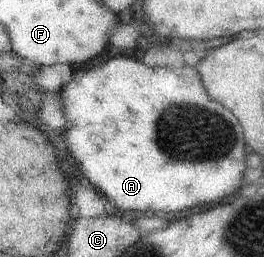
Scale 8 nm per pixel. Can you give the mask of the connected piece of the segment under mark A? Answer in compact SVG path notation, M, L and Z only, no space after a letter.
M105 55L91 64L74 67L71 81L67 85L63 85L59 97L61 97L60 110L63 112L63 117L71 123L71 127L67 127L63 131L63 139L65 139L67 151L77 161L83 177L91 185L95 185L105 197L109 197L115 203L117 212L120 214L139 216L154 215L154 212L157 211L163 211L163 213L167 211L169 213L183 211L183 209L190 209L197 203L215 203L221 197L229 197L229 195L236 193L235 189L239 189L243 184L242 178L243 172L247 168L245 164L247 155L245 155L243 149L245 141L241 124L226 107L223 107L222 104L217 103L217 101L207 95L207 91L201 85L201 79L199 79L199 73L195 71L195 67L147 67L142 62L129 57Z

